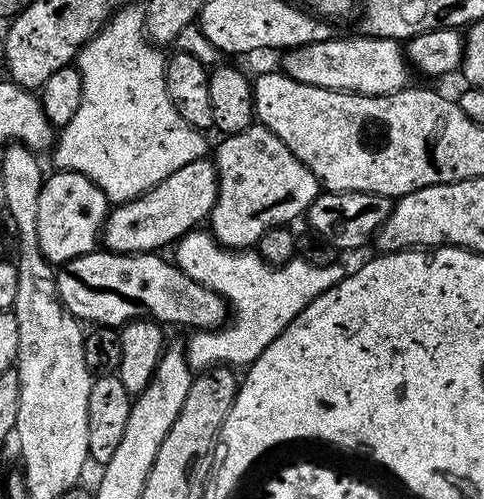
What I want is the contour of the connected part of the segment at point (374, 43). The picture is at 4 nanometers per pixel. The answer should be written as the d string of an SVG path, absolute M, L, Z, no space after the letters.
M335 36L328 41L317 41L291 49L280 65L281 72L287 73L305 85L335 89L341 93L359 93L379 97L395 93L411 84L412 66L399 42L387 37Z

